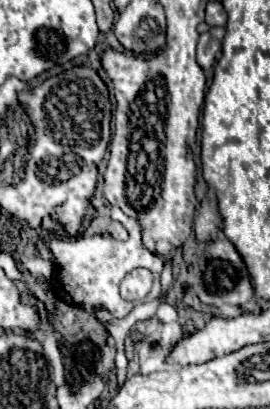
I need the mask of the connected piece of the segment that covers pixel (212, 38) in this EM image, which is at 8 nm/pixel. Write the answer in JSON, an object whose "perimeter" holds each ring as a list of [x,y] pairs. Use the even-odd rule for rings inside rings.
{"perimeter":[[[212,27],[210,31],[200,35],[198,41],[198,63],[210,71],[212,65],[216,63],[216,53],[222,49],[222,39],[226,35],[224,27]]]}

